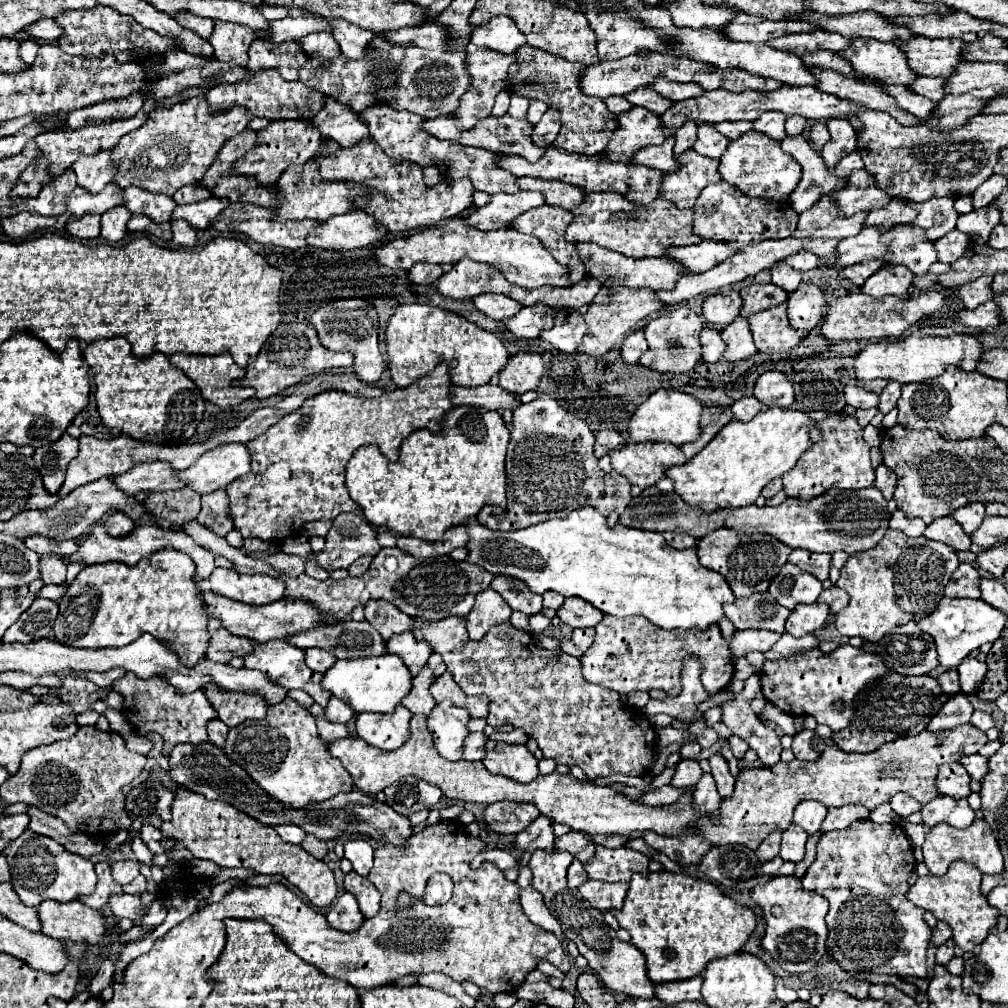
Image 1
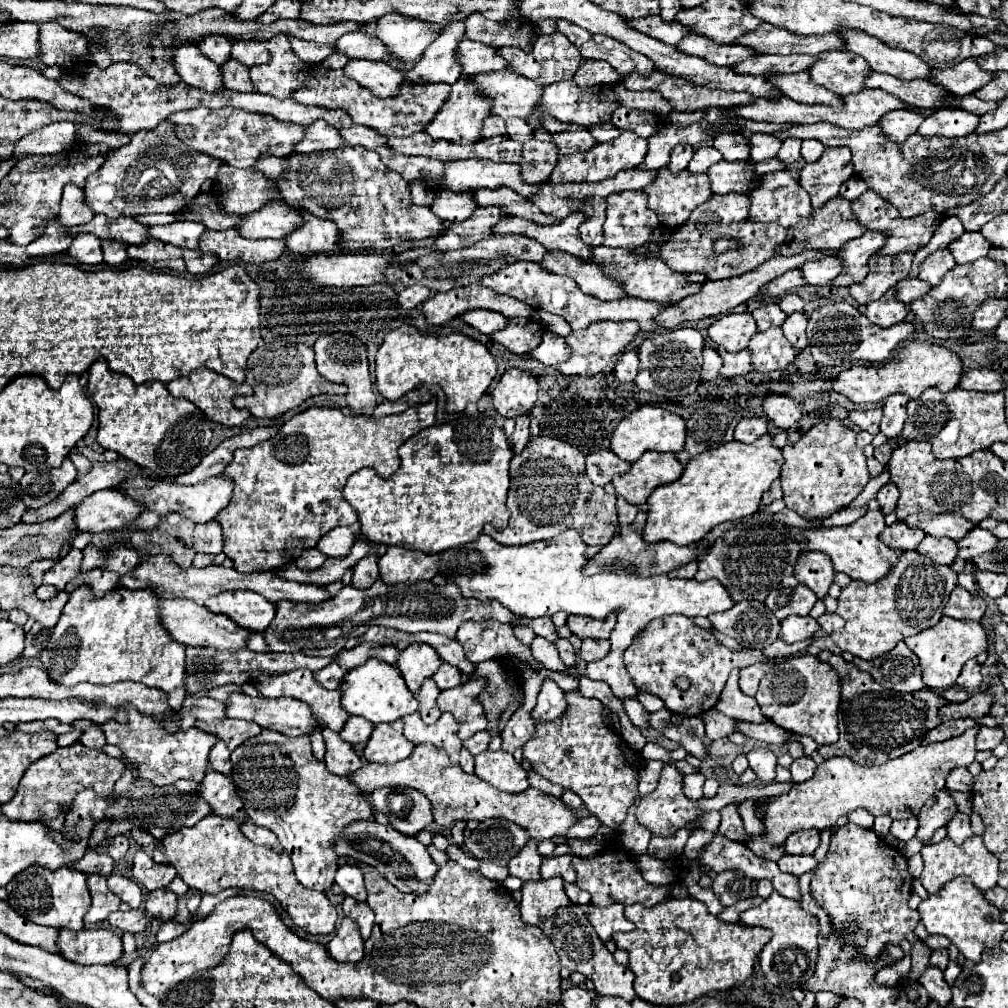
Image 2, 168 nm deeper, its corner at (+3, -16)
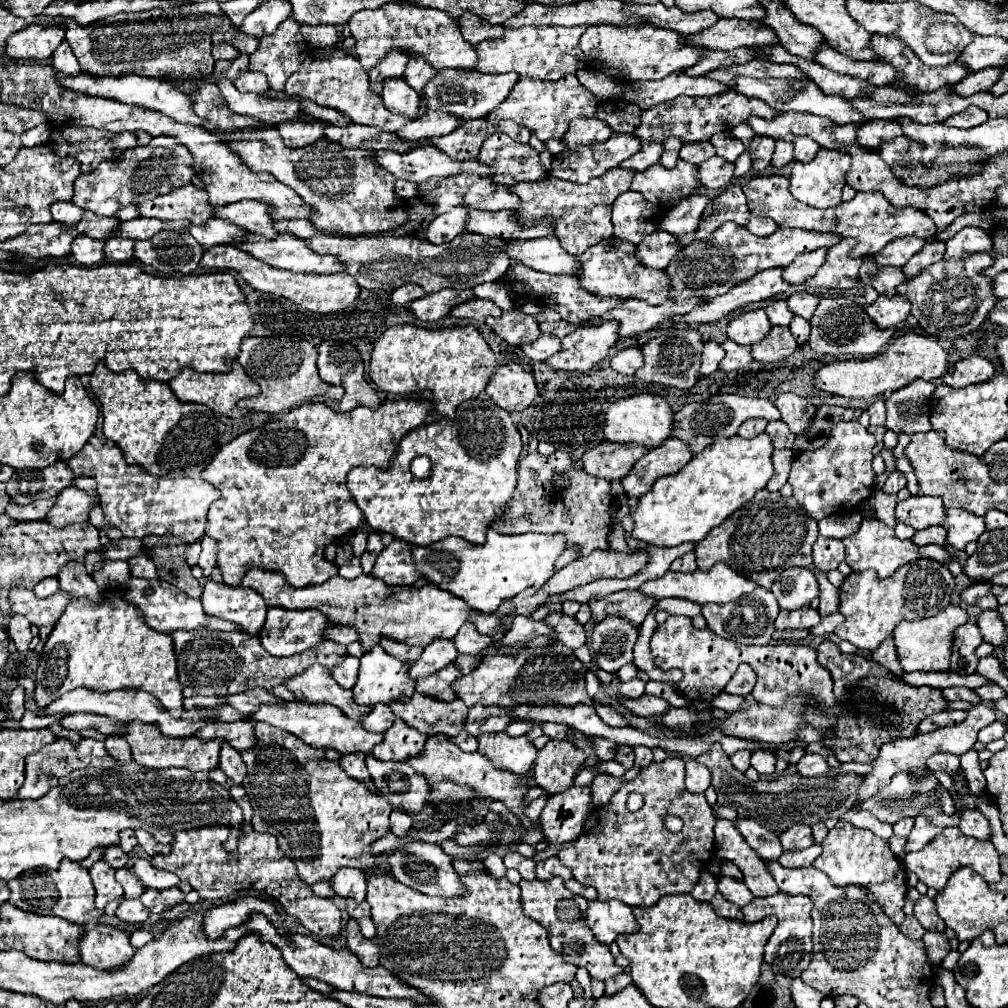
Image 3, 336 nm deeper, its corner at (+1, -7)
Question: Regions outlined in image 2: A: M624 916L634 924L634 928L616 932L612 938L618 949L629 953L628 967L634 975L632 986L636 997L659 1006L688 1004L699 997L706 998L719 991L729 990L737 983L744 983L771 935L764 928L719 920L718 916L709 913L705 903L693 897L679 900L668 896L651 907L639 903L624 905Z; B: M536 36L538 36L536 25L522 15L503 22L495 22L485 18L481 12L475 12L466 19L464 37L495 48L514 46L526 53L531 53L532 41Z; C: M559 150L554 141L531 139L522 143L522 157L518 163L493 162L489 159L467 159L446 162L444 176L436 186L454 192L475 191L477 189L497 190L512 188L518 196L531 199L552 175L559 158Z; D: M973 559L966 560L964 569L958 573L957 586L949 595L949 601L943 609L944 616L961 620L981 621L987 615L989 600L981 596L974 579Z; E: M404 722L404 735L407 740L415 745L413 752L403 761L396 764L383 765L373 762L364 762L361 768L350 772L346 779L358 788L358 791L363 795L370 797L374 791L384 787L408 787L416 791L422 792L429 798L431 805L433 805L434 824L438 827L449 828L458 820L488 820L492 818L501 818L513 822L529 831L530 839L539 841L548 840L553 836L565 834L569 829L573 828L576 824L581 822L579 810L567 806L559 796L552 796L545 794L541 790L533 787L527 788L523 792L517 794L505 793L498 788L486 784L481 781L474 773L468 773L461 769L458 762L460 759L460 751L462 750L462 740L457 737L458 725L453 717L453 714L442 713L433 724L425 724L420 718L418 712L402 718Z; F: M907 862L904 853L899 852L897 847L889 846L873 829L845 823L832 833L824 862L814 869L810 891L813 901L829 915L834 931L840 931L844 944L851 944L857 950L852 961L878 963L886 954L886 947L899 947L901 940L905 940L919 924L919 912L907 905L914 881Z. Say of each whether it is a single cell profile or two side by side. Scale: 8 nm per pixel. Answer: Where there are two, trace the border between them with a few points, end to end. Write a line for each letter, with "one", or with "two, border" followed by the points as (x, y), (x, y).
A: one
B: one
C: two, border (518, 163), (520, 174), (526, 183), (542, 183)
D: two, border (957, 586), (962, 585), (973, 595), (980, 596)
E: two, border (415, 746), (419, 743), (430, 743), (441, 749), (452, 763), (457, 763)
F: one

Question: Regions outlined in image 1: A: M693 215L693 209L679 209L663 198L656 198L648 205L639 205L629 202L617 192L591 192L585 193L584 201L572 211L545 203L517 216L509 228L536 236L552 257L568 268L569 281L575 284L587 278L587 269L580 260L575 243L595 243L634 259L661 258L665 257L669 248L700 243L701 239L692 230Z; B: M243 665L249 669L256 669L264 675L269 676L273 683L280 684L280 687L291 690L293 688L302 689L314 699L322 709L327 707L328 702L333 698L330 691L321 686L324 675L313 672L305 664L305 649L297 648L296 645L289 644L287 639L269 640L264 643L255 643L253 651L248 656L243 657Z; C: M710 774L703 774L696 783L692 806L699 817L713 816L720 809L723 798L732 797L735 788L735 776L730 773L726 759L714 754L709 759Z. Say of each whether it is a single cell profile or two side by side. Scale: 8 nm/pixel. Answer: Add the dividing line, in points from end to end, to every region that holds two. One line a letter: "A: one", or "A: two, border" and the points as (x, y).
A: two, border (571, 211), (571, 221), (564, 229), (563, 237), (574, 243)
B: one
C: two, border (711, 772), (717, 793), (722, 799)

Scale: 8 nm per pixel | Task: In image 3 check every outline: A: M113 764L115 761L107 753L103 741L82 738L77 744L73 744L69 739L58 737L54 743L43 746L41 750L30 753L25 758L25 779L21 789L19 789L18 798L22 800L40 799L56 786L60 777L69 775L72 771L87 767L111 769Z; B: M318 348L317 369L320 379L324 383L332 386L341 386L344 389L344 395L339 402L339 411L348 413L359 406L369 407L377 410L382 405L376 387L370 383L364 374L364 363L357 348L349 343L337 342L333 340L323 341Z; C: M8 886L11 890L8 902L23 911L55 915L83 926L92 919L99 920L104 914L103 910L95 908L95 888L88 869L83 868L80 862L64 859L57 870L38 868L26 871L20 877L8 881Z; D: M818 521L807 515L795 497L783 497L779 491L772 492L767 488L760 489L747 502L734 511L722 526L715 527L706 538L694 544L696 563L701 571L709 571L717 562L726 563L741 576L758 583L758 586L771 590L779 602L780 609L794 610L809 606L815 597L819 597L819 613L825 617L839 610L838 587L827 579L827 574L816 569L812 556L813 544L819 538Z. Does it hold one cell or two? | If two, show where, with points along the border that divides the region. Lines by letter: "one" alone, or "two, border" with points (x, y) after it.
A: one
B: one
C: one
D: two, border (770, 589), (774, 579), (785, 568), (801, 566), (808, 568), (815, 576), (818, 596)

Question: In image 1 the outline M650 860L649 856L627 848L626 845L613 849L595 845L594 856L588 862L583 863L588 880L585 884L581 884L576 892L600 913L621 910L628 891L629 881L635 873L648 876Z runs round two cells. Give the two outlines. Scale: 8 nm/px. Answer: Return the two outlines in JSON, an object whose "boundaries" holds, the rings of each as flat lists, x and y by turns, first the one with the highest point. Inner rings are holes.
{"boundaries":[[[595,845,594,856,583,866,589,880,629,883,635,873,649,875,650,860,649,856,626,845,613,849]],[[589,879,576,889,600,913,621,910,627,891,627,882,608,883]]]}

